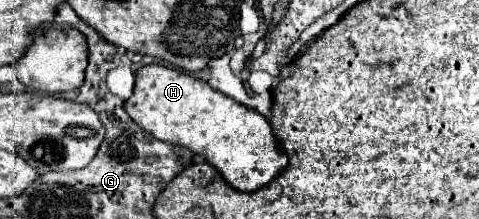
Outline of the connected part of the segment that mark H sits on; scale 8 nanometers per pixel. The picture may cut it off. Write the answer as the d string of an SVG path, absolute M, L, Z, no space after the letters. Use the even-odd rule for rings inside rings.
M149 64L137 70L133 94L123 108L135 124L157 140L183 144L193 154L203 156L235 190L255 192L287 166L287 156L275 142L275 134L265 116L175 68Z

